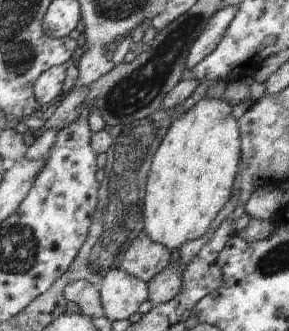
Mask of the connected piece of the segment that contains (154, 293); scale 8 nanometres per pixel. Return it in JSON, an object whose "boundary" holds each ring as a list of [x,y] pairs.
{"boundary":[[[175,254],[171,262],[161,272],[158,272],[151,280],[146,282],[147,300],[152,306],[163,304],[171,300],[179,292],[182,272],[187,265],[183,264],[180,257]]]}

